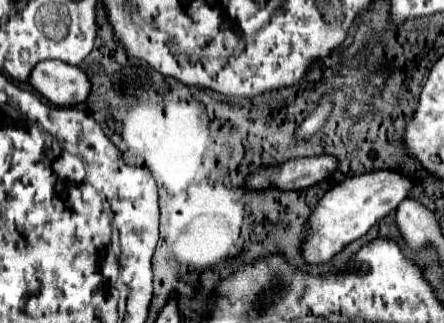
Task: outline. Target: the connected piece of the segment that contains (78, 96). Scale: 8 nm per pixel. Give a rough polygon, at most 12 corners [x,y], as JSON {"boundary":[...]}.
{"boundary":[[63,61],[39,63],[29,83],[55,105],[83,103],[91,81]]}

